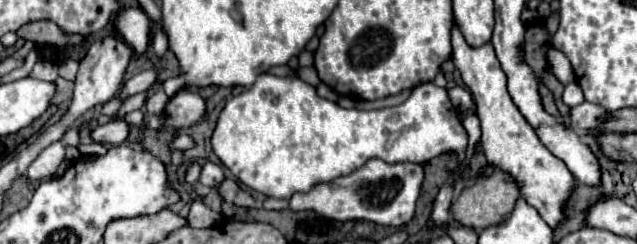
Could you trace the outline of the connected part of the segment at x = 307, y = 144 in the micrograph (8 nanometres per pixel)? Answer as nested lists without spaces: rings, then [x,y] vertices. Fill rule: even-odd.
[[[263,73],[255,85],[227,101],[211,135],[211,145],[213,153],[241,183],[265,193],[267,197],[291,199],[293,193],[309,191],[319,181],[333,181],[341,175],[349,175],[371,157],[379,157],[387,163],[427,163],[445,151],[459,153],[459,157],[463,157],[467,147],[467,131],[461,125],[457,109],[449,101],[447,91],[433,83],[415,87],[411,97],[397,107],[365,111],[343,109],[335,101],[319,97],[317,89],[299,77],[275,77]]]

